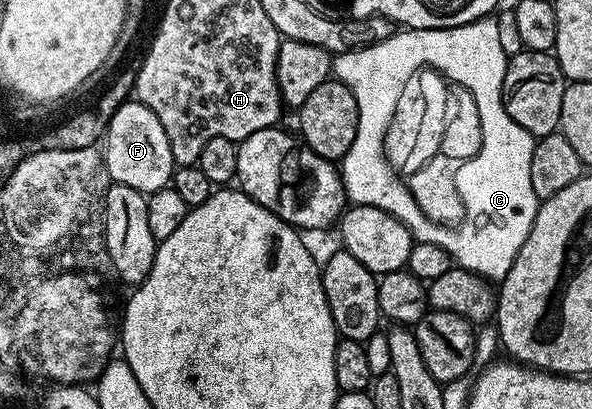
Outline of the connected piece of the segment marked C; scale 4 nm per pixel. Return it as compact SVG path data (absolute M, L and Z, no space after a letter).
M491 17L479 18L477 22L462 24L454 28L438 28L437 30L404 28L399 32L393 32L389 38L370 48L358 48L345 54L337 54L332 59L334 78L341 81L342 84L348 85L358 102L357 136L354 137L350 150L338 162L340 182L344 186L347 201L358 206L373 206L382 212L394 215L412 233L416 242L434 244L438 248L442 248L452 257L453 263L459 269L469 270L489 280L503 280L506 272L510 272L522 244L526 244L526 236L530 236L530 228L536 219L538 199L534 187L530 185L530 160L536 143L532 134L526 132L526 128L518 128L518 124L514 124L514 120L510 120L504 104L498 104L498 106L484 110L484 120L478 122L478 126L488 126L488 128L480 132L480 144L478 144L476 152L472 152L464 158L448 156L444 150L444 136L446 136L448 124L452 122L452 114L456 110L456 104L454 104L454 98L450 92L454 88L462 88L464 92L502 92L508 60L509 55L502 52L502 44L498 41L498 24Z

